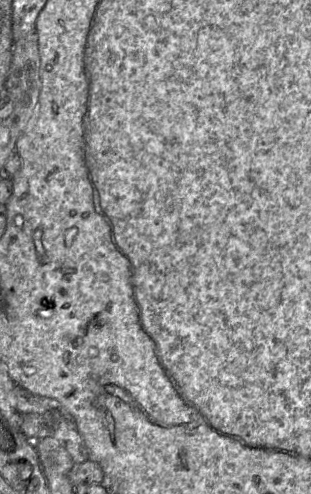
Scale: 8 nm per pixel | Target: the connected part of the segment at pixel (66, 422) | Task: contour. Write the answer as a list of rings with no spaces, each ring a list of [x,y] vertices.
[[[56,412],[21,413],[21,432],[30,440],[38,441],[46,437],[57,439],[67,449],[75,465],[89,459],[84,440],[72,419]]]

